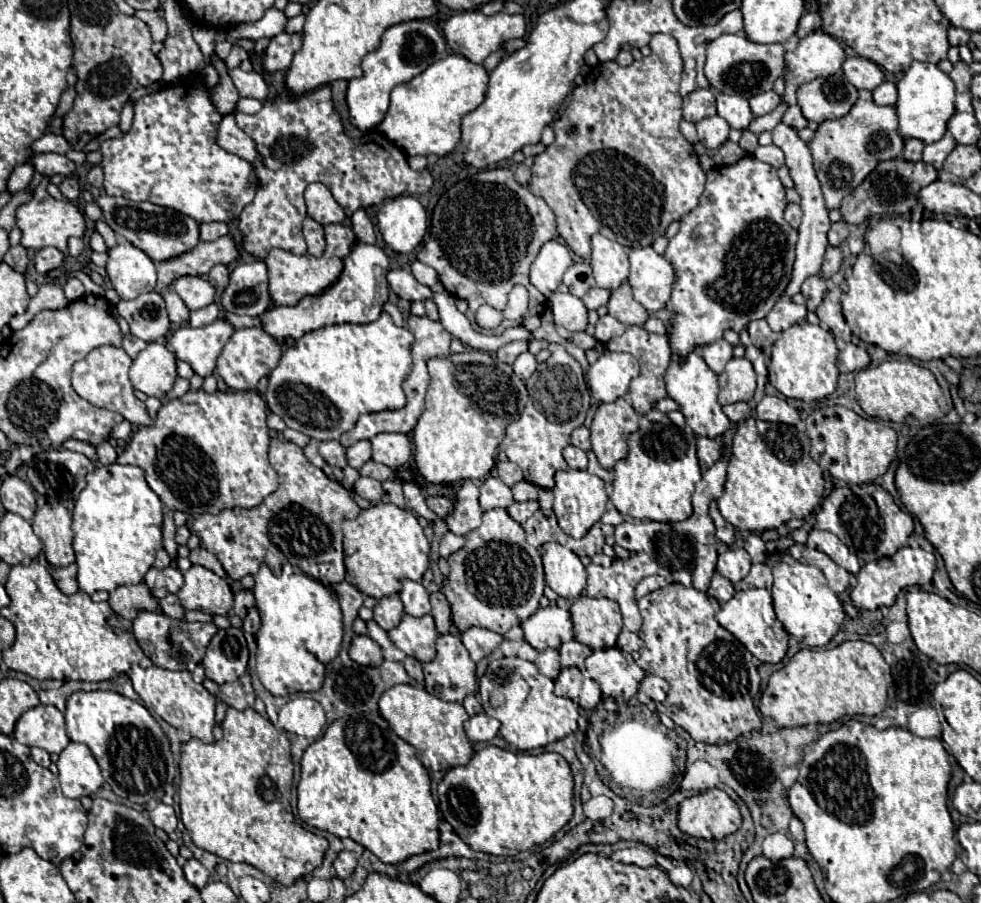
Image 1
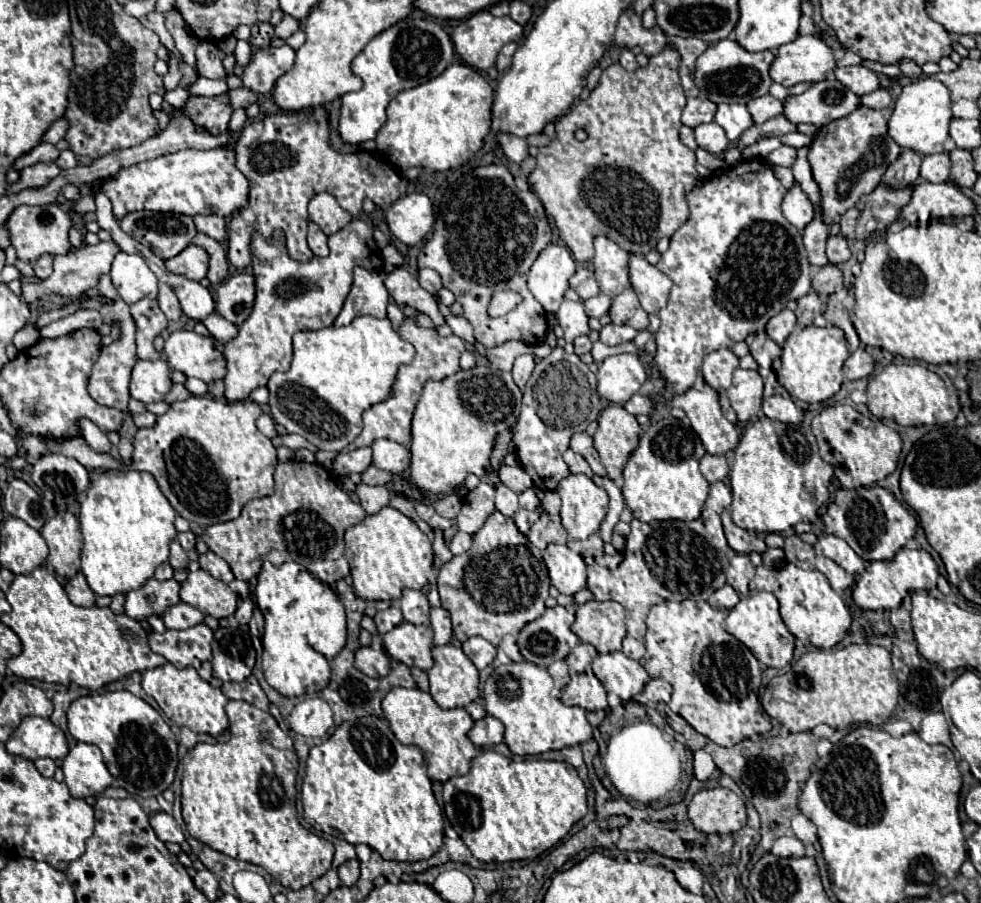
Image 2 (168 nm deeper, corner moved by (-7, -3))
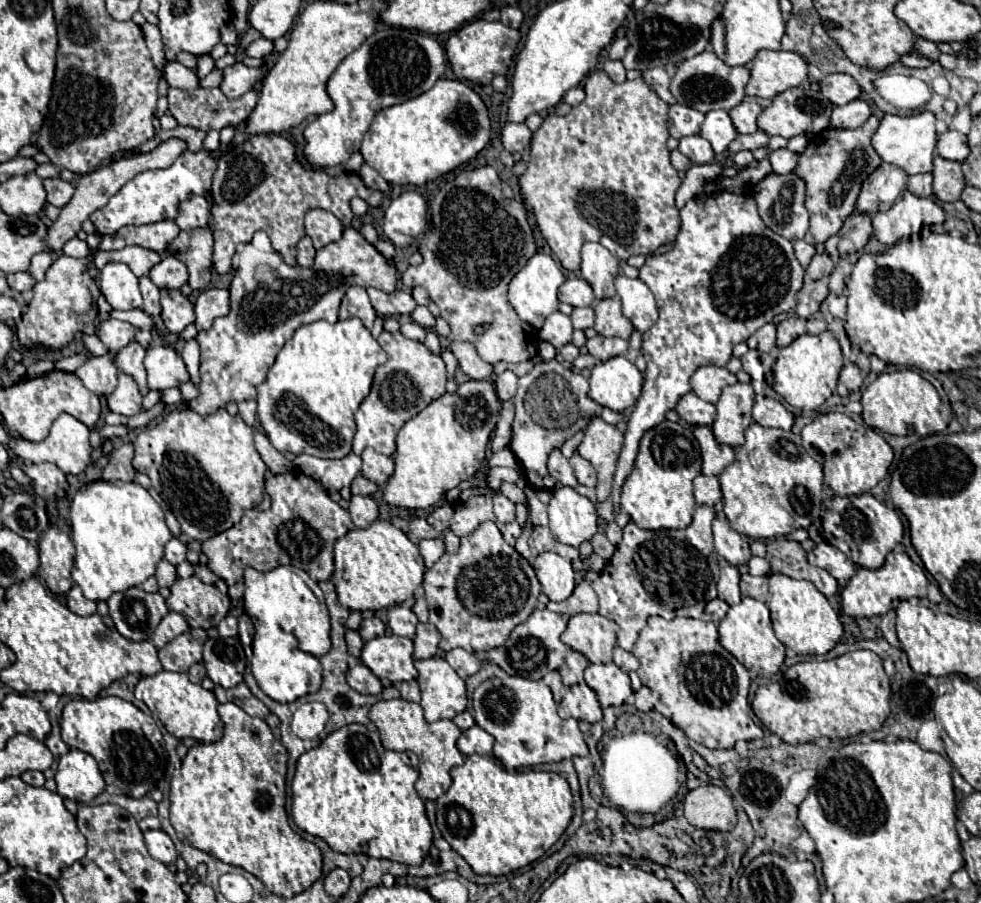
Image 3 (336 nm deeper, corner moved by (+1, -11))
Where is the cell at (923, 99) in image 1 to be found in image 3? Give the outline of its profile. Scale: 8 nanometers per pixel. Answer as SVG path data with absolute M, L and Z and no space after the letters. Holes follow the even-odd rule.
M925 110L909 116L901 114L885 114L875 136L873 148L883 158L883 162L901 166L907 174L921 174L933 170L933 152L937 146L937 132L935 132L935 114Z

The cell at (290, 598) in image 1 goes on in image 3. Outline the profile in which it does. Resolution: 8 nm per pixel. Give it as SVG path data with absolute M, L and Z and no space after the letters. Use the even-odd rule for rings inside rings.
M279 566L265 574L255 568L245 570L245 612L255 626L250 669L259 688L281 704L317 692L321 686L319 658L331 650L331 624L325 602L319 602L313 590L303 582L307 573L294 566Z

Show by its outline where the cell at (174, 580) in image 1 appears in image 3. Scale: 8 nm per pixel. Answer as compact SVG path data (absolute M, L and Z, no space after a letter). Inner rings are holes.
M143 588L117 592L107 600L107 604L119 634L135 642L149 640L155 626L169 612L165 598L159 592L149 594Z

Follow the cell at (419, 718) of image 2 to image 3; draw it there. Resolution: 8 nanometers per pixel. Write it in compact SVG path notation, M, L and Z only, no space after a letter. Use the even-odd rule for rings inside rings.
M379 700L371 712L371 722L377 726L381 734L381 744L387 750L411 750L419 758L419 780L415 784L417 792L425 800L437 800L441 794L447 792L451 786L451 774L449 770L453 766L463 764L463 754L457 750L455 742L461 736L461 730L455 726L453 720L437 720L427 722L423 718L423 710L419 704L409 700Z

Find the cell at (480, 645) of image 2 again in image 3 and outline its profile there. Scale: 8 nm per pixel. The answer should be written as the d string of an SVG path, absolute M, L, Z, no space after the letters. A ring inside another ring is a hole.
M453 648L451 652L447 652L445 660L453 666L453 670L465 680L469 676L473 676L475 672L479 672L481 668L481 660L477 658L477 654L467 652L463 648Z

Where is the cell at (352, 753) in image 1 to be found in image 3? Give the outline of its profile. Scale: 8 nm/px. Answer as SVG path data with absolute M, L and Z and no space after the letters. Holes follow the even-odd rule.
M351 724L331 732L317 748L305 752L297 762L291 796L291 816L297 828L325 840L341 854L367 854L371 858L419 866L431 848L433 830L425 814L423 798L415 790L419 772L413 758L417 758L413 752L385 750L379 734L363 724Z

